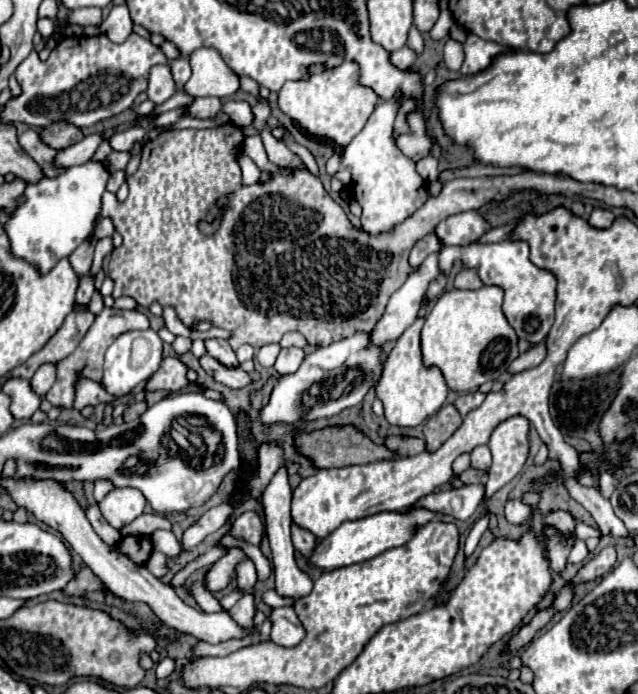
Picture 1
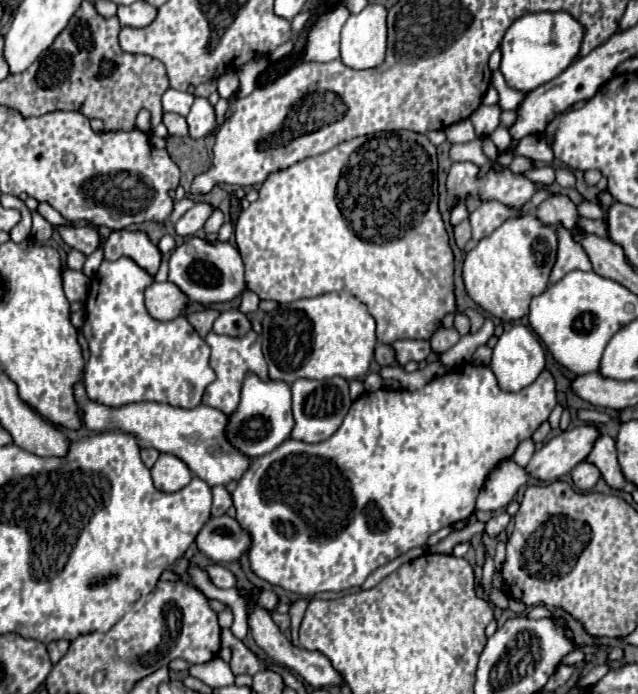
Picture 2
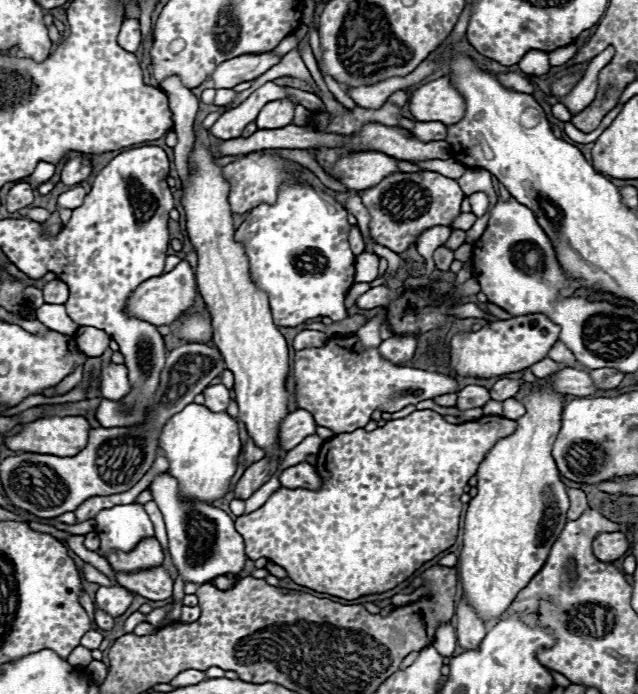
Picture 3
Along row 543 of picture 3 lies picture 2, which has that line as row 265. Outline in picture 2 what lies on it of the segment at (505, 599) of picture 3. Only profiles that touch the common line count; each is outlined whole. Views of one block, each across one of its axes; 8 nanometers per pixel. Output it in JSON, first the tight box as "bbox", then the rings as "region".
{"bbox":[462,214,556,322],"region":[[[534,214],[508,218],[466,254],[462,278],[468,296],[504,322],[520,320],[530,312],[532,298],[548,288],[552,262],[556,262],[556,246],[556,230]]]}

